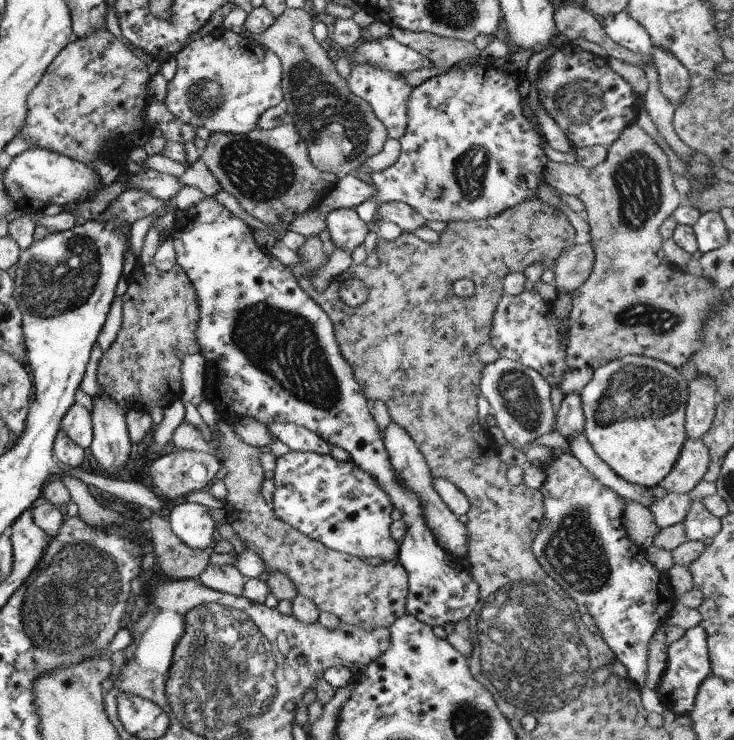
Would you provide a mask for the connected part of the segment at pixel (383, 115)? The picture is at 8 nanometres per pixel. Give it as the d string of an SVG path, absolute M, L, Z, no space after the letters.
M357 64L351 67L346 78L346 88L371 106L372 113L385 127L387 136L394 139L403 136L407 124L406 100L412 88L405 84L401 75Z

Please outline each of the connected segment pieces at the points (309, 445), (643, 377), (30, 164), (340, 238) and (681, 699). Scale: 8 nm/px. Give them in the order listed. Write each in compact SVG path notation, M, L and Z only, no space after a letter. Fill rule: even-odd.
M271 423L265 425L274 436L291 451L311 451L320 455L329 455L328 442L319 438L318 434L293 423Z
M625 355L596 368L591 380L578 393L584 416L582 432L595 454L624 481L648 489L659 485L675 464L687 438L684 410L688 399L688 383L679 370L643 355Z
M27 149L13 157L2 174L6 193L24 214L45 211L46 206L66 206L89 197L100 183L99 175L89 166L47 149Z
M337 209L329 211L324 218L325 230L334 248L343 249L349 254L359 246L367 234L367 226L355 212L355 209Z
M700 625L684 631L684 635L666 647L666 665L655 691L665 709L674 715L688 715L702 680L711 675L705 631Z

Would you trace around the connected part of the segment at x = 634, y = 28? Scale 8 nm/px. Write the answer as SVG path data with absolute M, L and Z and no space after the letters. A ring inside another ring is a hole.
M619 11L605 15L600 20L605 34L619 46L624 46L631 52L639 54L650 53L652 46L645 29L629 16L629 13Z

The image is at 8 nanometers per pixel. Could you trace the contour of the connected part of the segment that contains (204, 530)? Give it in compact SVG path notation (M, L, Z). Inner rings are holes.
M184 500L175 503L170 510L170 529L189 548L204 549L212 546L211 536L216 526L209 515L209 507Z

